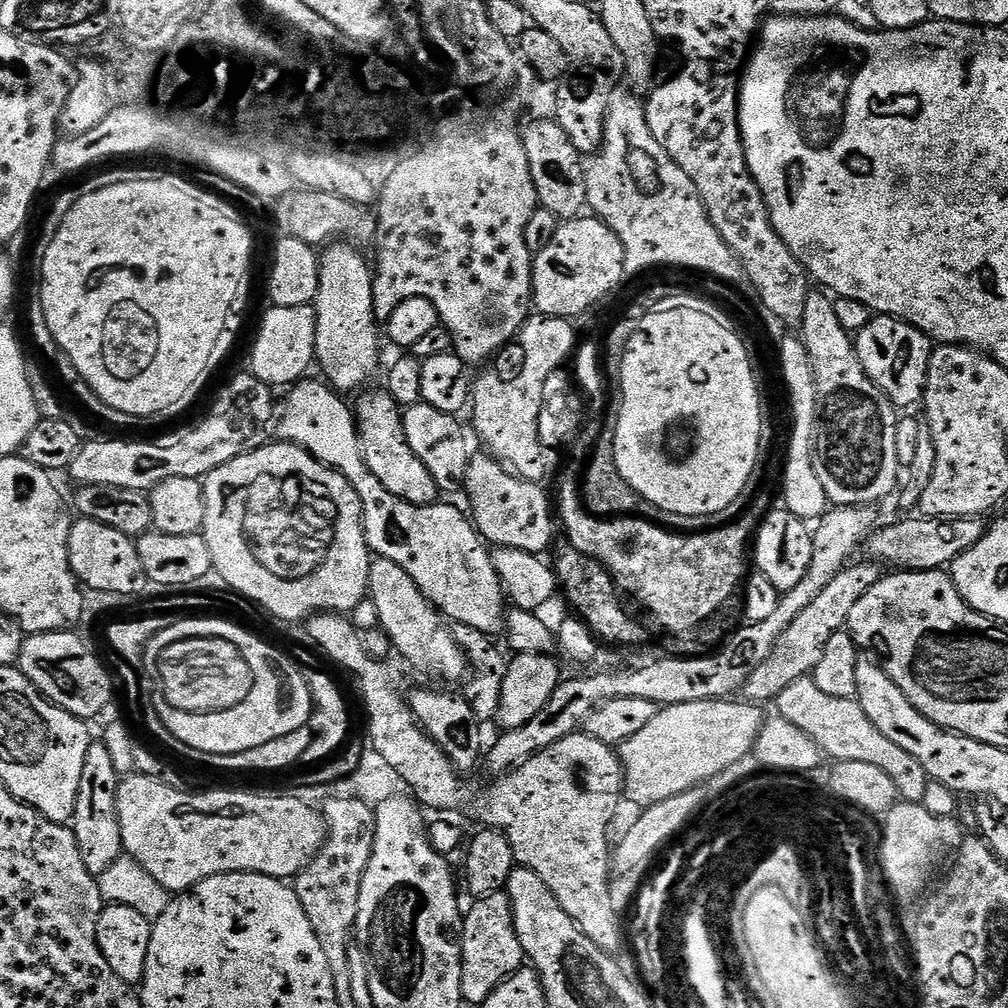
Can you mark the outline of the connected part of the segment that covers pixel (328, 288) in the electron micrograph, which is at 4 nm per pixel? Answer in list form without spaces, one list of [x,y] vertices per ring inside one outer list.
[[[332,242],[323,249],[318,294],[314,301],[316,360],[324,367],[327,383],[344,394],[363,389],[364,380],[370,379],[380,368],[382,328],[376,325],[378,317],[372,289],[374,268],[369,261],[368,264],[364,261],[363,254],[356,248],[359,247],[352,242]]]

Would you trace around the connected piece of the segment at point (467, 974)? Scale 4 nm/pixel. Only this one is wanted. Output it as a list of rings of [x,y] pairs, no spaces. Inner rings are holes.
[[[507,891],[492,892],[488,896],[481,896],[475,901],[476,905],[472,909],[467,909],[462,920],[462,935],[460,937],[460,953],[462,954],[462,994],[464,1004],[476,1004],[483,1006],[486,998],[498,990],[498,986],[503,980],[509,980],[525,963],[526,957],[522,950],[522,942],[518,942],[518,934],[514,930],[514,914],[512,913],[512,903]]]

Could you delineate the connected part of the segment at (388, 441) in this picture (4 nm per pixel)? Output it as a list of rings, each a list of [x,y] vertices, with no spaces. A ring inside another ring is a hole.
[[[383,387],[373,392],[364,390],[355,397],[354,411],[356,423],[360,426],[360,441],[364,457],[378,480],[392,494],[411,504],[435,504],[441,495],[439,485],[430,474],[430,470],[422,464],[422,458],[414,454],[404,429],[402,409]]]

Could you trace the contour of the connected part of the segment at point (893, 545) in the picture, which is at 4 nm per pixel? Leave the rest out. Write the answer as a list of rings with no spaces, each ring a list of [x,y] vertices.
[[[957,516],[951,518],[920,518],[924,520],[900,520],[897,524],[877,527],[866,541],[866,552],[873,561],[885,565],[896,564],[900,570],[923,570],[935,572],[947,569],[970,546],[983,538],[985,521],[979,516]]]

